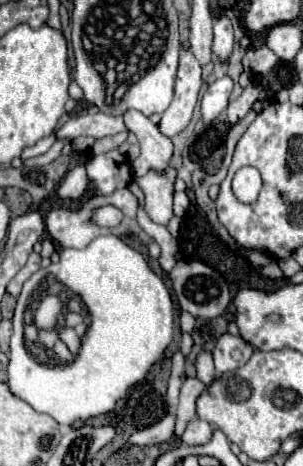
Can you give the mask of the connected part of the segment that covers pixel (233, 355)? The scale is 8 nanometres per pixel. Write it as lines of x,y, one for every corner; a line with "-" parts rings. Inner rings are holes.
223,333
213,349
213,357
215,357
215,371
217,371
217,379
231,369
237,369
241,365
247,363
247,359
251,359
253,355
253,347
243,341
241,337

